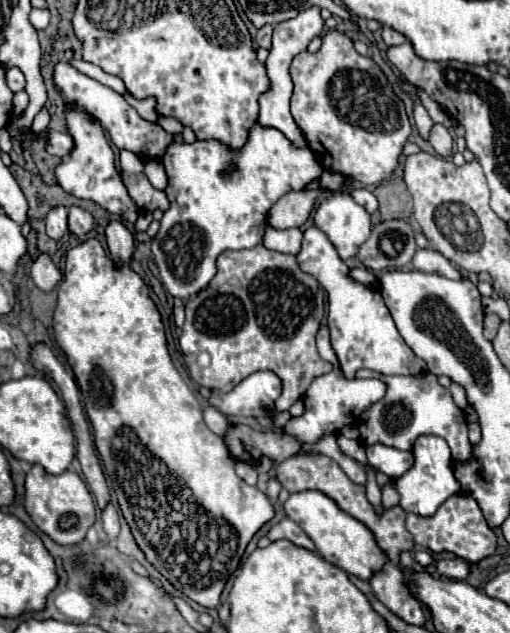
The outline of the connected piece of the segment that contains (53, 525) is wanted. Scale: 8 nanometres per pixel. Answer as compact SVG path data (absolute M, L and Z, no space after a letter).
M34 464L26 476L24 508L42 532L48 534L56 544L62 544L62 546L82 542L86 536L86 530L96 520L94 500L86 484L82 482L82 478L74 470L66 470L64 474L58 474L58 476L46 474L46 470L40 464Z

